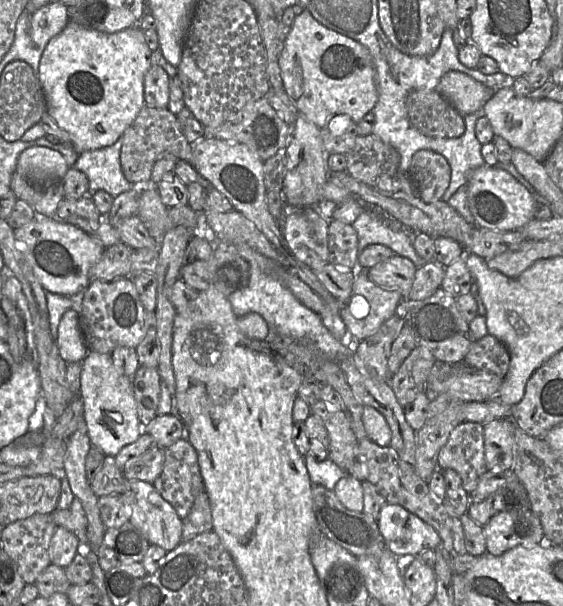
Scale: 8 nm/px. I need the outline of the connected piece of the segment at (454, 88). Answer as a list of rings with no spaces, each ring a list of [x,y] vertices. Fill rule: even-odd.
[[[459,71],[446,72],[437,91],[462,115],[482,111],[495,90]]]

